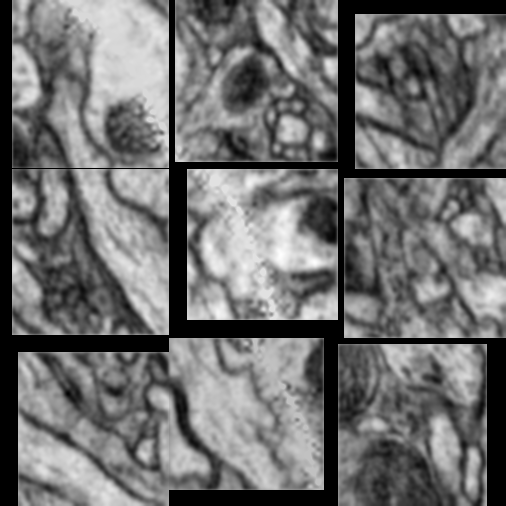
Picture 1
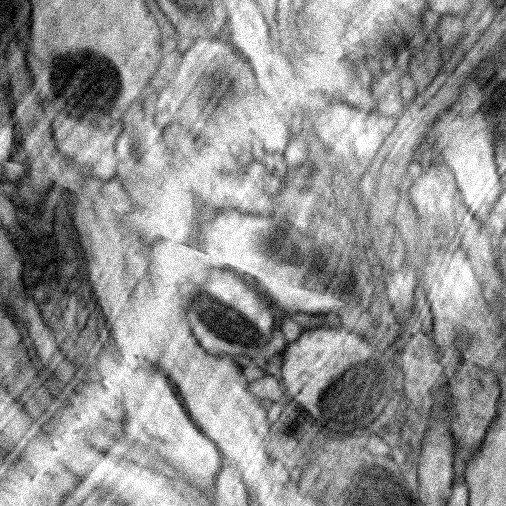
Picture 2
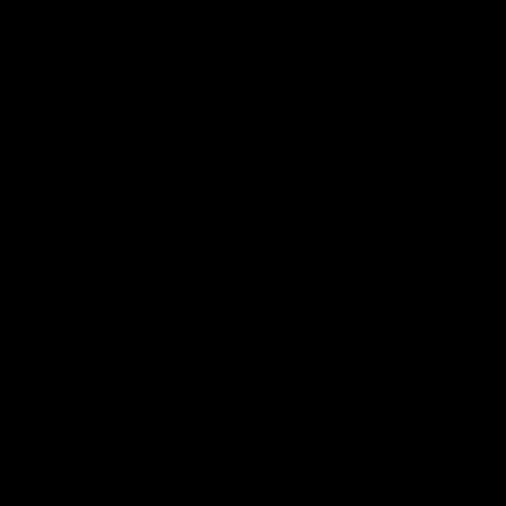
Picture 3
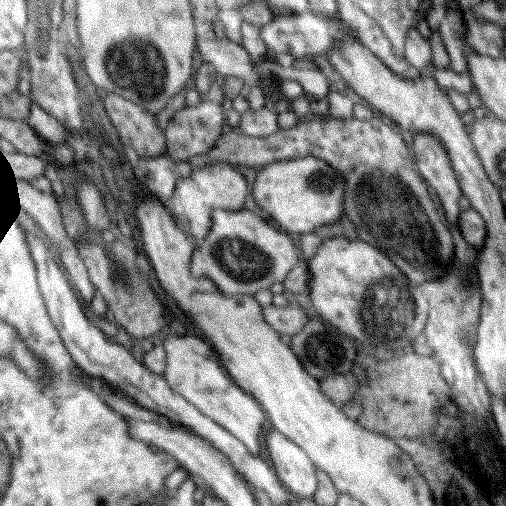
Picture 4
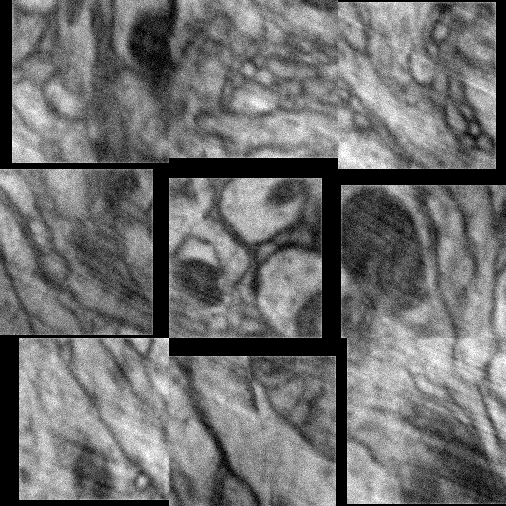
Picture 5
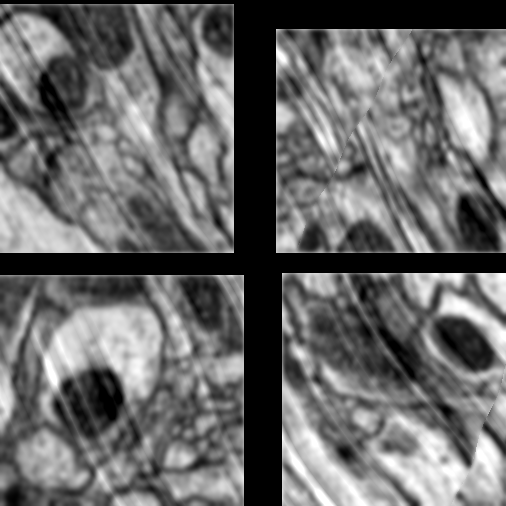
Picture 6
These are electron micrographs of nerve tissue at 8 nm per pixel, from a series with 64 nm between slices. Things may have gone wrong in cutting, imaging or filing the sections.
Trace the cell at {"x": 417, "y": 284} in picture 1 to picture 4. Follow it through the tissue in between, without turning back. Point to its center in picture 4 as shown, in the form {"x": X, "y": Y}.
{"x": 473, "y": 228}

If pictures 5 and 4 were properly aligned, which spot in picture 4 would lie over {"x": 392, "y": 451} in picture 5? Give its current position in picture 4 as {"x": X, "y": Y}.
{"x": 427, "y": 456}

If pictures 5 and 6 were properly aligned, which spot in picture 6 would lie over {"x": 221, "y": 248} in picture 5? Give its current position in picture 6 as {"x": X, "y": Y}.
{"x": 496, "y": 333}

